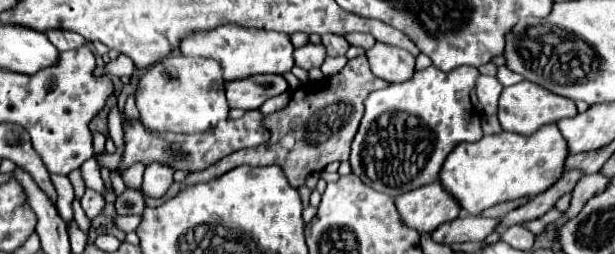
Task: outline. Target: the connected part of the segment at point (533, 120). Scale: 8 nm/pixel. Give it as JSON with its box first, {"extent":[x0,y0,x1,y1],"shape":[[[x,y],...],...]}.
{"extent":[497,80,577,136],"shape":[[[529,80],[503,88],[501,98],[499,98],[497,118],[501,122],[501,128],[507,132],[513,132],[513,134],[521,134],[521,136],[531,136],[545,124],[553,124],[553,122],[559,122],[561,118],[573,118],[573,116],[577,116],[577,106],[573,100],[561,98]]]}

